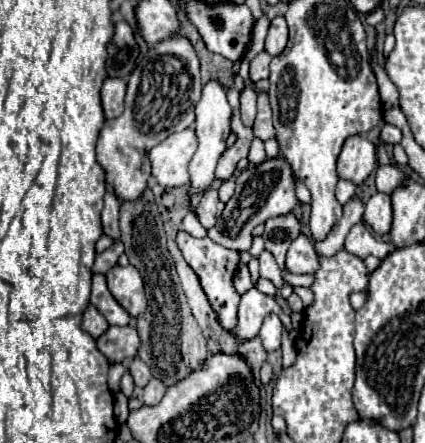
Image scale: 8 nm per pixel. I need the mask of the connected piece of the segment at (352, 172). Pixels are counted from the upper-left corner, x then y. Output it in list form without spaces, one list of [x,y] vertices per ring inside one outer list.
[[[361,135],[345,139],[341,155],[337,159],[337,175],[349,179],[355,185],[363,185],[367,175],[375,169],[375,147]]]

